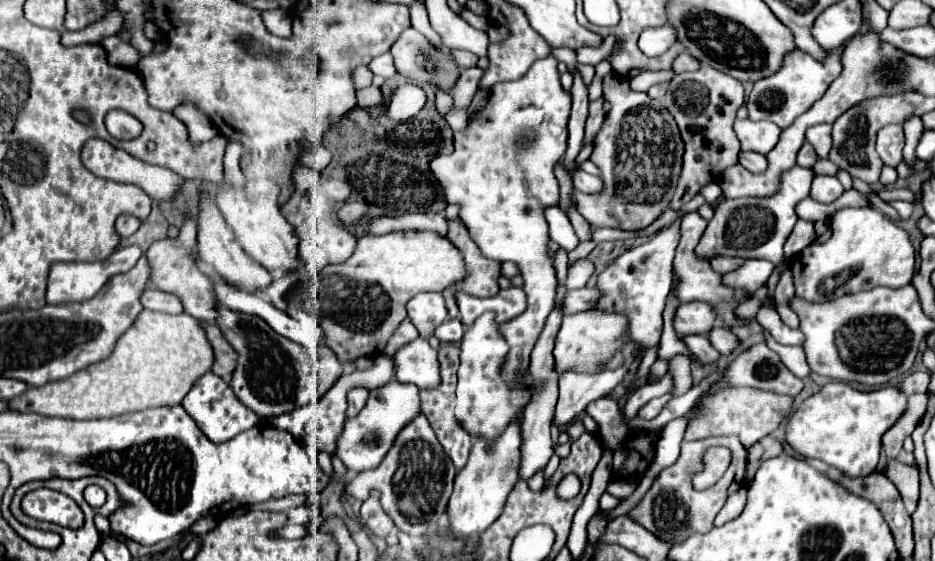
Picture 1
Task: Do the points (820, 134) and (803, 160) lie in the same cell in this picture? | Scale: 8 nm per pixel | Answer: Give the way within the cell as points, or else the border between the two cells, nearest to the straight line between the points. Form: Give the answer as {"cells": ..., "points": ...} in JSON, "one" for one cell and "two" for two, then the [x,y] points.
{"cells":"two","points":[[805,141],[808,141],[814,147],[816,154],[819,156],[819,159]]}

